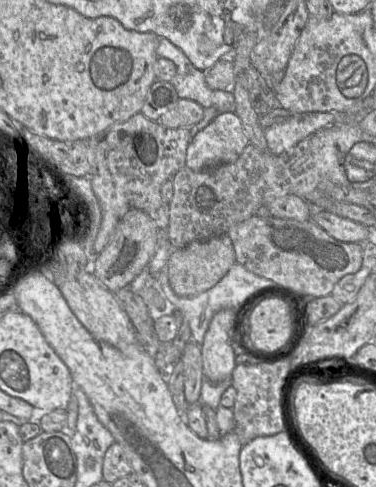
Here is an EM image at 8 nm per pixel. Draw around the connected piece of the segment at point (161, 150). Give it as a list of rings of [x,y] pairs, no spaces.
[[[137,113],[135,115],[133,115],[132,117],[130,117],[128,120],[124,121],[124,122],[120,122],[120,123],[116,123],[116,124],[113,124],[111,125],[110,127],[106,128],[104,131],[96,134],[96,135],[93,135],[91,137],[88,138],[88,143],[89,143],[89,150],[90,150],[90,176],[83,176],[83,177],[89,177],[90,181],[91,181],[91,185],[92,185],[92,189],[99,201],[99,204],[100,204],[100,207],[101,207],[101,211],[102,211],[102,219],[101,219],[101,225],[100,225],[100,228],[99,228],[99,231],[98,231],[98,234],[97,234],[97,237],[95,239],[95,242],[94,242],[94,251],[95,253],[98,255],[100,254],[103,249],[105,248],[105,246],[108,244],[110,238],[111,238],[111,235],[116,227],[116,225],[118,224],[119,220],[130,210],[130,209],[139,209],[139,210],[142,210],[144,212],[146,212],[156,223],[157,227],[160,228],[160,229],[167,229],[168,227],[168,224],[169,224],[169,204],[166,203],[162,196],[161,196],[161,186],[162,184],[168,180],[168,179],[172,179],[172,177],[179,171],[181,170],[182,168],[186,167],[185,166],[185,162],[186,162],[186,152],[187,152],[187,147],[191,141],[192,137],[190,135],[190,131],[187,129],[187,128],[167,128],[167,127],[164,127],[163,125],[159,124],[158,122],[156,121],[152,121],[150,119],[148,119],[147,117],[145,117],[142,113]]]

